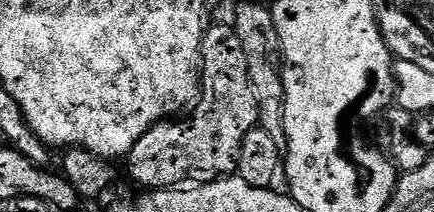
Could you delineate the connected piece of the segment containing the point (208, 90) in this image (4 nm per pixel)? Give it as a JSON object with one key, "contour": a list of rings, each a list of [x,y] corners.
{"contour":[[[210,25],[205,31],[205,39],[201,45],[201,69],[203,71],[203,94],[209,99],[198,101],[190,118],[182,117],[180,120],[166,120],[153,126],[131,148],[127,156],[129,174],[145,186],[146,191],[168,190],[181,188],[186,184],[200,184],[203,182],[216,182],[219,178],[228,178],[237,174],[237,162],[241,158],[243,140],[247,132],[258,125],[257,97],[253,86],[249,82],[249,69],[247,68],[247,52],[243,52],[243,44],[239,44],[239,36],[232,25]]]}

